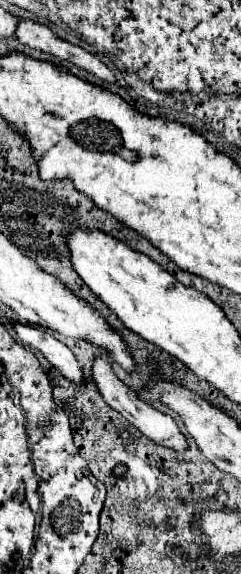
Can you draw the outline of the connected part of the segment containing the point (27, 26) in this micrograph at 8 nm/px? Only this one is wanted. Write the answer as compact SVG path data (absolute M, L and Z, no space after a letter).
M20 18L18 22L20 22L20 26L16 28L16 38L22 44L28 44L28 46L32 46L36 50L42 50L42 52L48 52L48 54L52 54L60 60L72 62L72 64L96 74L98 78L102 78L106 82L114 82L114 74L94 54L90 54L90 52L82 50L80 46L74 46L74 44L58 38L44 24L38 24L34 20L24 20L24 18Z

